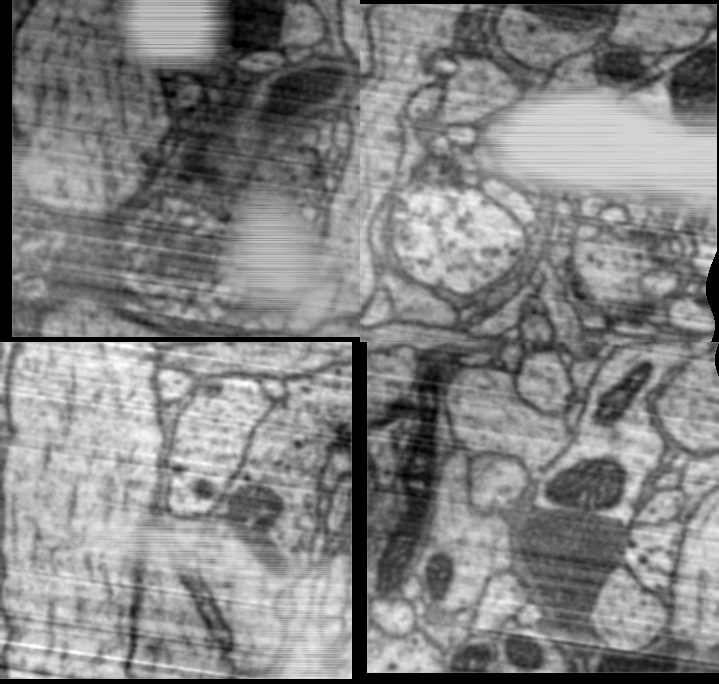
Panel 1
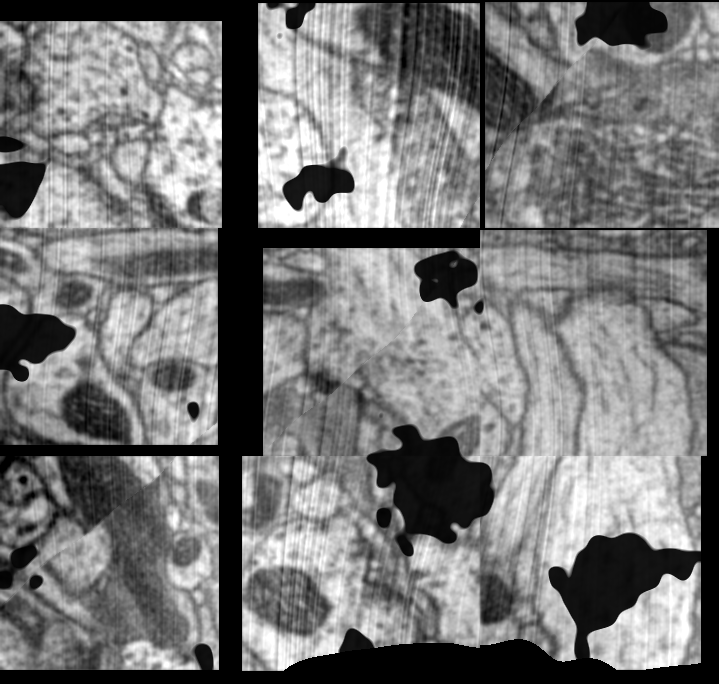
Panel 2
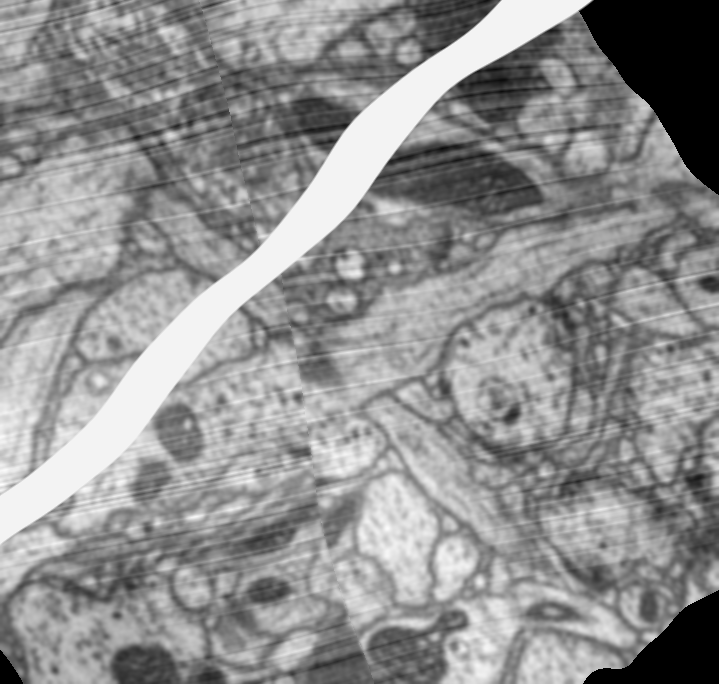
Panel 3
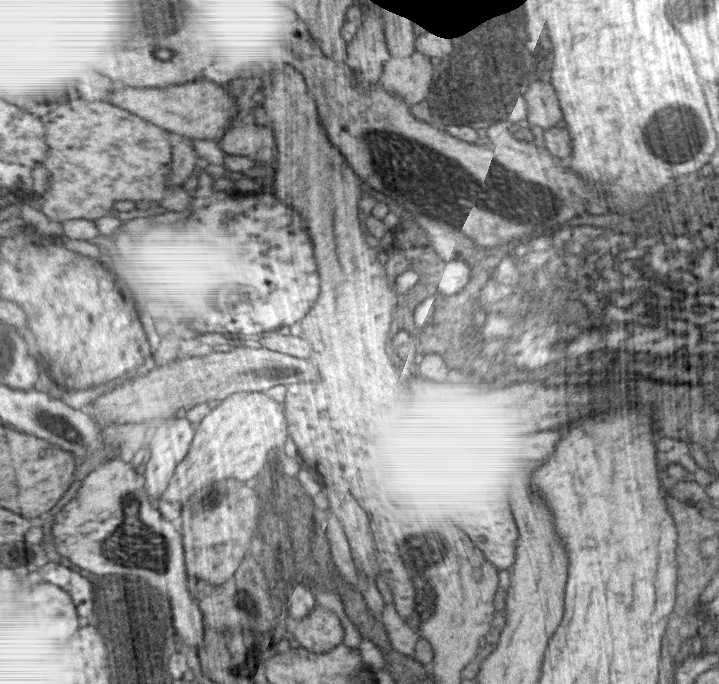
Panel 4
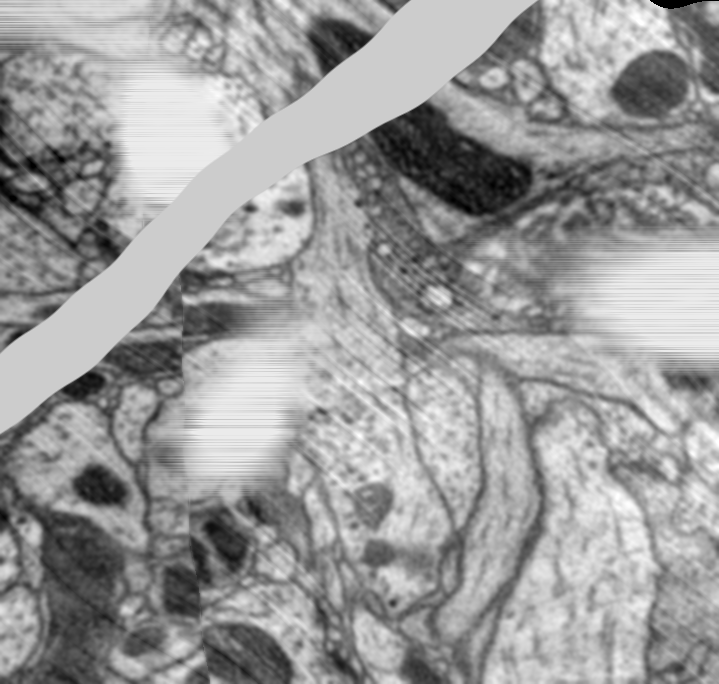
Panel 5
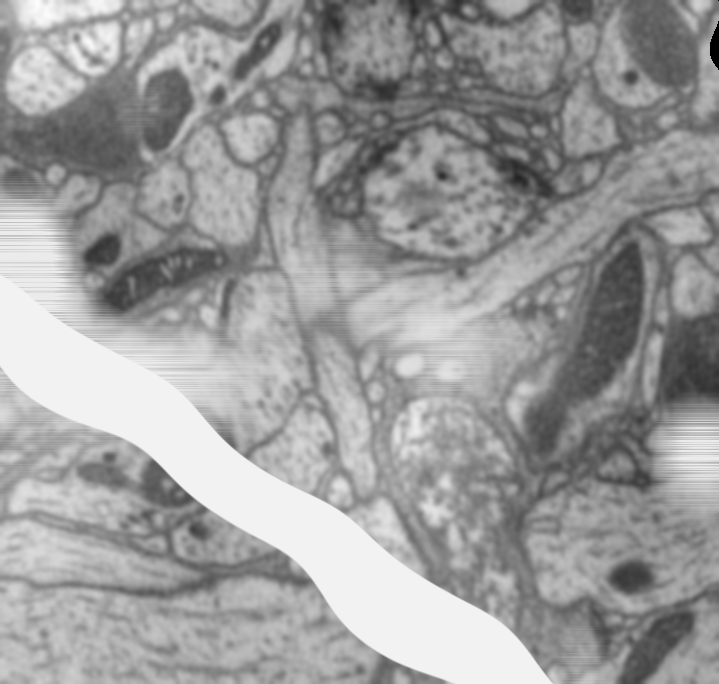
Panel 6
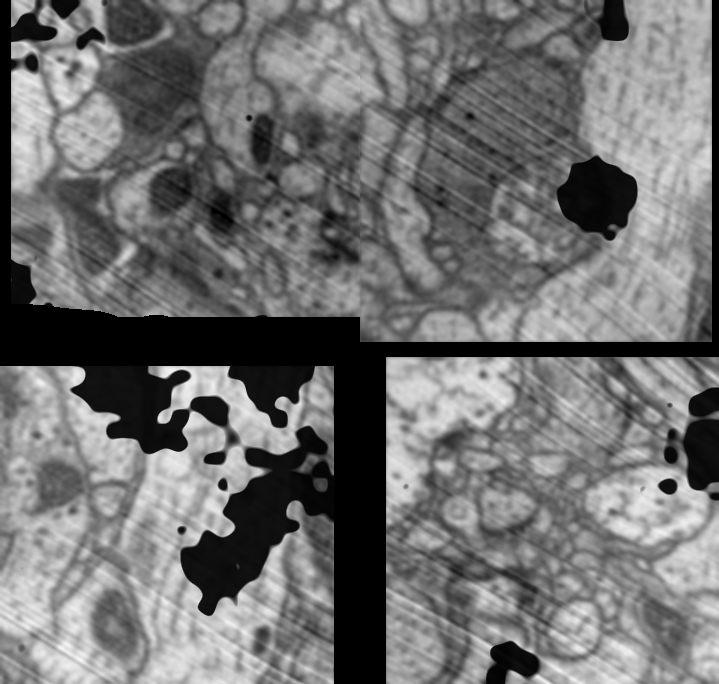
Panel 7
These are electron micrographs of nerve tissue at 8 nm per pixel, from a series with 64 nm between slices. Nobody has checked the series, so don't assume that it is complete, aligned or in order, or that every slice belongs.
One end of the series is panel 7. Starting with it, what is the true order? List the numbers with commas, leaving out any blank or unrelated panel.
7, 1, 6, 3, 4, 2, 5

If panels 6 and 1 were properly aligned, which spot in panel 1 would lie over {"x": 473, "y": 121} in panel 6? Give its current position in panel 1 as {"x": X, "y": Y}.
{"x": 519, "y": 193}

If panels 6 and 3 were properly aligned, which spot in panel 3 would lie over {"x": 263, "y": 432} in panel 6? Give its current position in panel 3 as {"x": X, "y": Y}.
{"x": 208, "y": 382}

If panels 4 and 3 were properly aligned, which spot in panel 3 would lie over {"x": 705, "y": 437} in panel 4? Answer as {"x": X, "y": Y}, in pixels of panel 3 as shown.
{"x": 18, "y": 123}

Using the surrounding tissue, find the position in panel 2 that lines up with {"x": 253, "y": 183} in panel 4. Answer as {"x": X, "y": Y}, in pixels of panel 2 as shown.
{"x": 211, "y": 94}

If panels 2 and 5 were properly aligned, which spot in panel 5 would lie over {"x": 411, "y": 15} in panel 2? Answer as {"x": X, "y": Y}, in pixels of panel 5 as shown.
{"x": 342, "y": 34}

